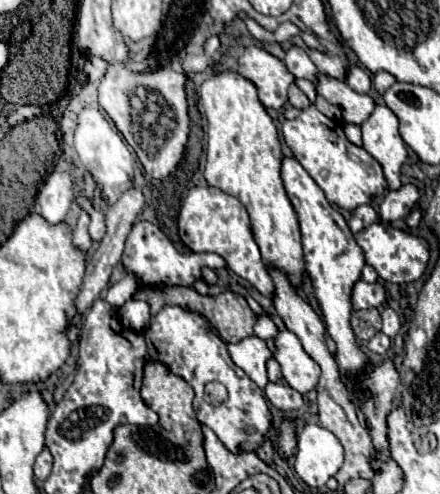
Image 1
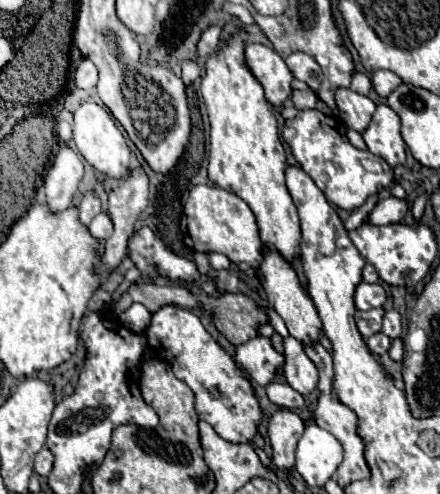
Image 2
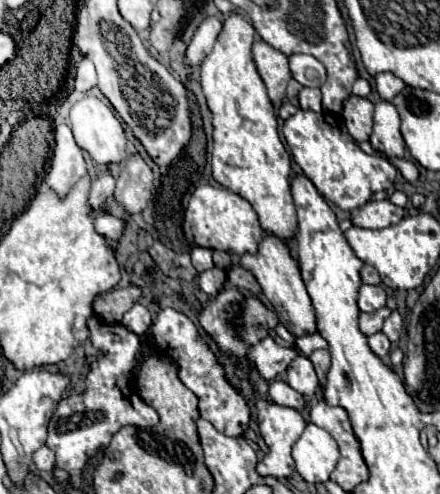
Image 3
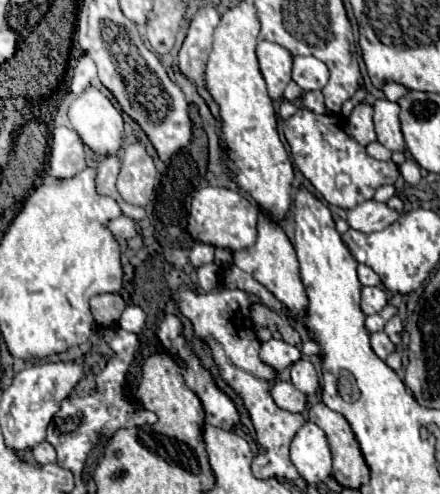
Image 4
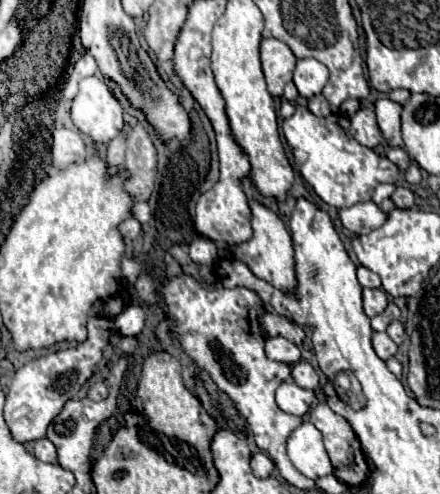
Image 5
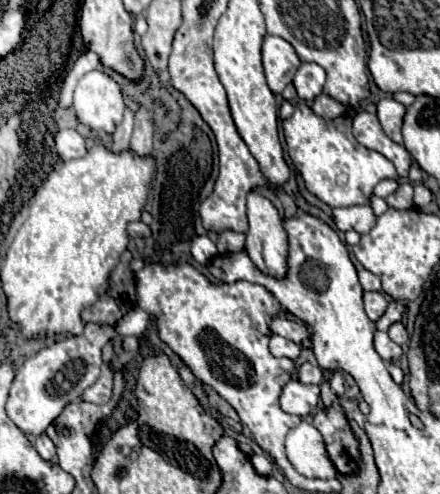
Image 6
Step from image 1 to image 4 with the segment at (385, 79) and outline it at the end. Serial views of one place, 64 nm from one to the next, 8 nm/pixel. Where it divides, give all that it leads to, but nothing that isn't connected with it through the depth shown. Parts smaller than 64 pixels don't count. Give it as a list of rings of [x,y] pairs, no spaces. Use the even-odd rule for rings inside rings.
[[[386,82],[386,84],[382,86],[382,92],[384,92],[384,96],[386,96],[390,102],[396,102],[400,96],[404,96],[406,88],[404,88],[402,84],[398,84],[398,82]]]

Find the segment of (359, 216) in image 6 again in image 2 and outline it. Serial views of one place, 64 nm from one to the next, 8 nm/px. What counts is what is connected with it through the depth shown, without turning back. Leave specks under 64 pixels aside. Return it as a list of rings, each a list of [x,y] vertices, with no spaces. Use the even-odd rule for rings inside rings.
[[[388,196],[388,198],[384,198],[382,202],[376,204],[374,212],[370,214],[370,222],[376,224],[376,226],[400,222],[400,220],[406,216],[408,208],[410,208],[410,204],[408,204],[406,198],[400,200],[400,198],[396,198],[396,196]]]

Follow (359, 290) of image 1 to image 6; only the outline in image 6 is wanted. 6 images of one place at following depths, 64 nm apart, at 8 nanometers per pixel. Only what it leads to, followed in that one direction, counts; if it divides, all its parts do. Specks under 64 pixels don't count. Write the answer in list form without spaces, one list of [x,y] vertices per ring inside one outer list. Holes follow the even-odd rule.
[[[364,292],[364,310],[372,322],[376,322],[384,314],[386,306],[388,302],[382,292]]]

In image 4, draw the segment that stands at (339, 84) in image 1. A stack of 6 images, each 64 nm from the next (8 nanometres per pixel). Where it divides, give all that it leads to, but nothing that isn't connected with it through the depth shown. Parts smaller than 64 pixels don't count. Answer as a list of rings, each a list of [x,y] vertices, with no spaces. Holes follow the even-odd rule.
[[[360,102],[358,106],[354,106],[354,110],[348,116],[348,126],[350,126],[350,132],[352,132],[354,140],[360,142],[362,146],[376,140],[374,124],[372,124],[372,106],[370,104]]]

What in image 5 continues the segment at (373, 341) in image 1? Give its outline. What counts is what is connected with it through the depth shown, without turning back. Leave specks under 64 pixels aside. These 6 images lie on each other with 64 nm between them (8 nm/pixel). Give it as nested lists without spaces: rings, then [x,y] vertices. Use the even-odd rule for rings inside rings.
[[[374,332],[372,334],[372,346],[374,346],[374,352],[382,360],[388,360],[390,356],[394,356],[398,352],[398,346],[390,340],[390,336],[386,332]]]

